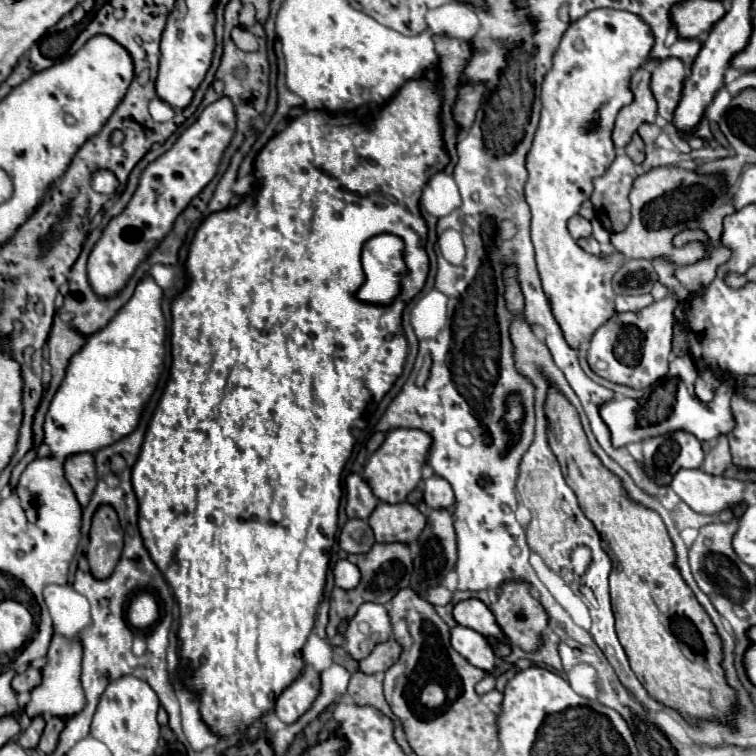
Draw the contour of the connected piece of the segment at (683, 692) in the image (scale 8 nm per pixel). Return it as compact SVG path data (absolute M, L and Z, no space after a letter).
M554 385L548 387L544 413L548 419L548 429L546 429L548 445L560 463L568 487L576 493L580 509L600 533L602 549L608 553L612 561L612 571L608 581L610 581L612 611L616 619L616 635L626 651L634 675L656 701L676 709L680 715L684 715L684 719L712 719L712 717L724 719L734 705L736 693L728 687L724 671L720 667L722 663L720 637L716 633L714 623L708 619L706 611L696 601L694 593L684 583L676 567L674 545L668 537L664 521L656 511L632 501L626 489L622 487L622 481L602 465L602 461L590 449L588 437L580 425L578 411Z

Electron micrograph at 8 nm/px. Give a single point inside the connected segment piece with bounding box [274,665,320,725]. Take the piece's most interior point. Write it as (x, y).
(298, 698)

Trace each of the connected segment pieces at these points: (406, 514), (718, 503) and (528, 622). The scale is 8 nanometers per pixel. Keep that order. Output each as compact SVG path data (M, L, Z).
M378 503L368 519L378 543L412 543L420 537L426 517L410 503Z
M680 469L680 471L676 471L672 475L670 487L686 505L690 505L694 511L706 513L706 515L714 515L726 507L734 507L744 497L744 487L740 481L728 479L724 475L710 475L704 469Z
M512 581L500 587L490 609L508 641L524 651L538 649L540 635L548 627L548 615L544 615L544 607L534 599L528 583Z

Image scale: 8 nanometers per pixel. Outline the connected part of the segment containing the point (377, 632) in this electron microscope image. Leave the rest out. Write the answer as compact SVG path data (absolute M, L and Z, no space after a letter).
M364 603L356 617L350 621L348 627L348 641L350 641L350 655L360 661L362 657L372 651L374 645L384 643L392 635L392 623L388 609L378 603Z

